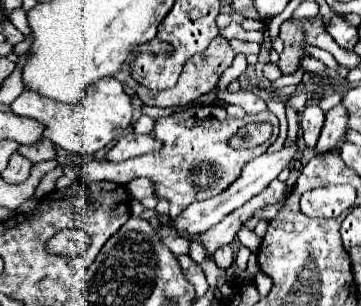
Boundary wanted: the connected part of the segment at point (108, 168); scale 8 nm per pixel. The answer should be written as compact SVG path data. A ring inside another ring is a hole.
M204 104L204 106L188 106L186 110L178 110L166 118L158 118L155 123L153 135L162 142L162 148L150 154L142 154L136 158L130 158L126 162L106 162L92 160L86 166L82 166L84 182L116 182L116 184L128 184L134 178L146 176L154 184L154 196L166 198L170 202L170 218L176 218L188 204L196 200L212 198L220 192L224 192L242 172L242 166L250 162L252 158L264 154L268 146L278 138L278 120L272 112L262 112L256 116L244 116L244 118L232 118L226 114L224 108L216 104ZM190 118L196 118L190 124ZM266 120L274 124L272 138L256 146L252 150L232 150L226 140L236 134L238 128L242 128L248 122Z

